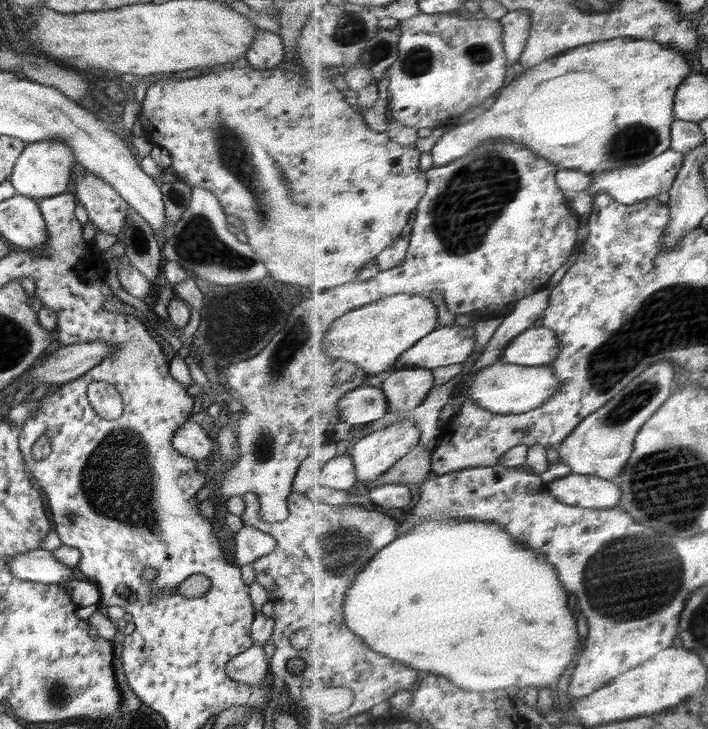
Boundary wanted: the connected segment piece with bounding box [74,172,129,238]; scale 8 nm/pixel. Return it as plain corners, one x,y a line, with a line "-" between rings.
87,172
82,177
74,175
75,198
88,213
89,220
107,236
119,237
125,225
129,204
97,175

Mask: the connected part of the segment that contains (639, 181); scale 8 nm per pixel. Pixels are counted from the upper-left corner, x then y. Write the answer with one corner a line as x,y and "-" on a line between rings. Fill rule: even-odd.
671,149
664,152
664,155
654,157
640,166
629,166
628,168
619,168
618,170
607,170
602,174
594,175
595,181
589,188
594,196
608,194
618,199
624,204
634,204
649,197
657,197
661,192
668,192
682,170
686,162
686,154

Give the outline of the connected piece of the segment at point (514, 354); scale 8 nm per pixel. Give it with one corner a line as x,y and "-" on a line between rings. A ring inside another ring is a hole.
532,326
508,346
501,362
526,367
554,364
562,356
558,333
546,326

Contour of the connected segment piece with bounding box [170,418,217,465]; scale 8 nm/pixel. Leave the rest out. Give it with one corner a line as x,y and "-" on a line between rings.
184,421
170,439
172,446
182,455
207,464
215,456
217,441
211,439
196,422

